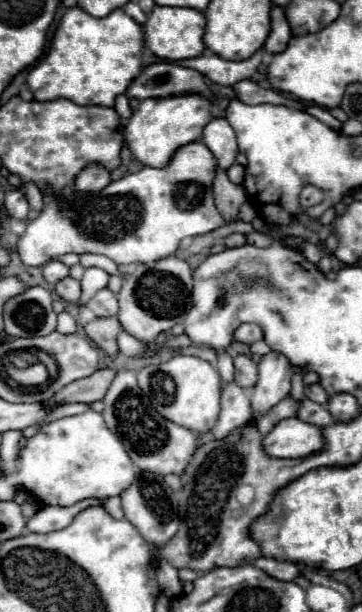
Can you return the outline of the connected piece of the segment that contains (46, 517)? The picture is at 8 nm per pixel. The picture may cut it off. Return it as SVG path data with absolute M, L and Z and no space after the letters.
M84 499L76 505L70 505L70 507L42 507L36 511L34 517L30 517L26 521L26 529L28 531L34 531L34 533L50 533L50 531L58 531L58 529L64 529L72 523L72 519L86 507L90 505L102 505L104 501L98 501L98 499Z

